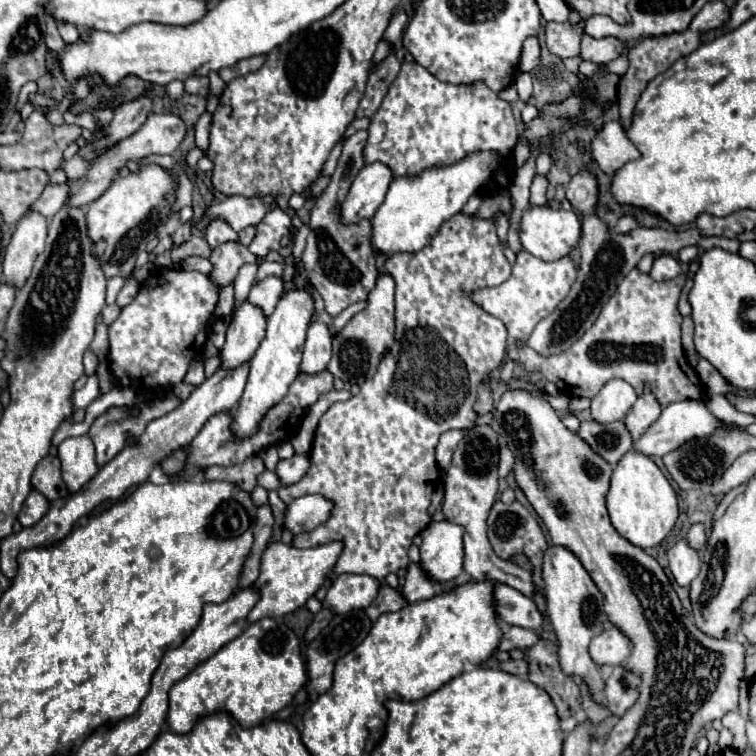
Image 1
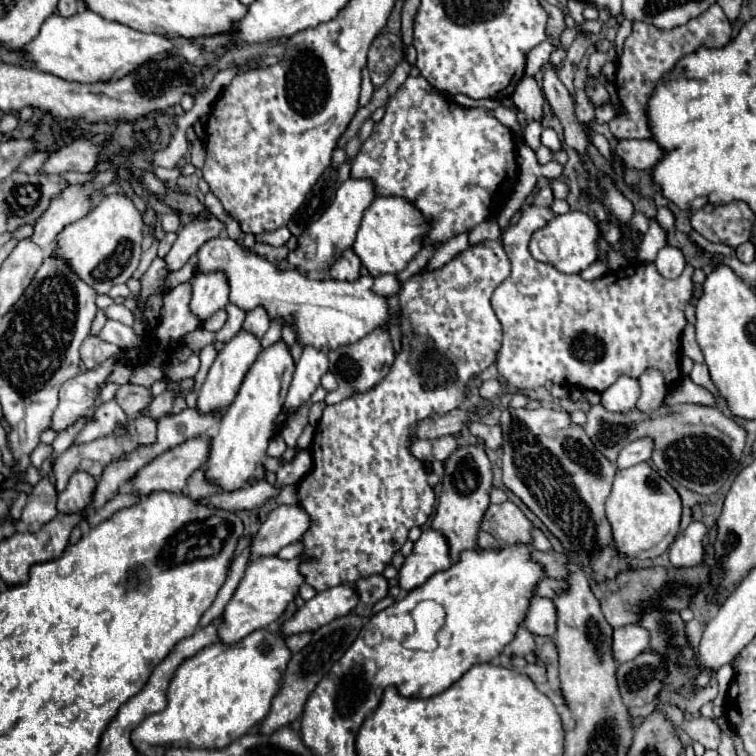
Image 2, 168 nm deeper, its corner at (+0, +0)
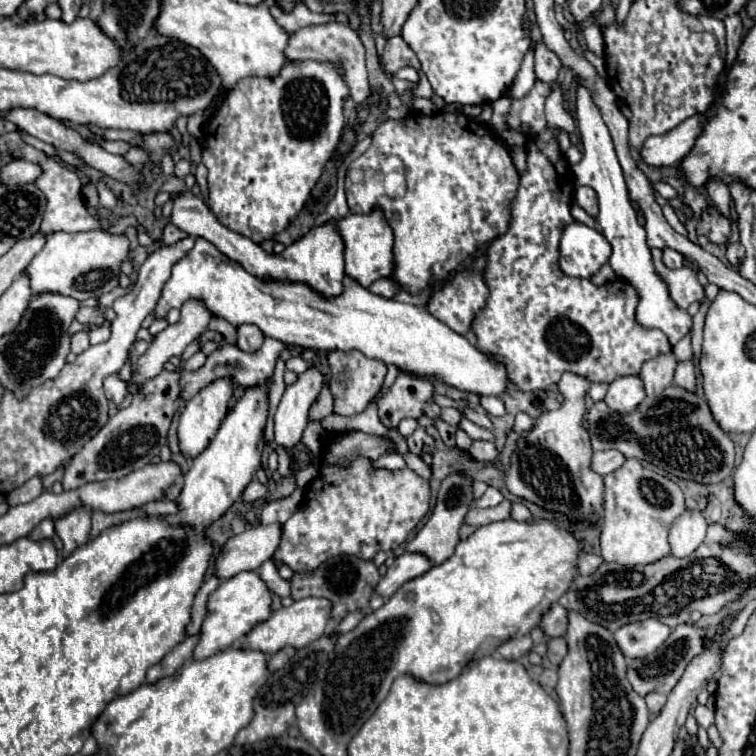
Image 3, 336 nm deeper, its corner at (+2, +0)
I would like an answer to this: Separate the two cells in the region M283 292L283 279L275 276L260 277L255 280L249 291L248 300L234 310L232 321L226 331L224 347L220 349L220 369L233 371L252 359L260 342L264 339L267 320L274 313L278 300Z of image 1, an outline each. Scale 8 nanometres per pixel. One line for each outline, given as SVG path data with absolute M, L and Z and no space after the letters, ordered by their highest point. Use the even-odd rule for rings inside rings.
M275 276L260 277L255 280L249 291L248 301L253 307L261 309L261 314L268 320L274 313L283 292L283 279Z
M248 300L234 310L231 318L224 347L219 350L220 369L224 371L233 371L252 359L267 327L261 309L253 307Z

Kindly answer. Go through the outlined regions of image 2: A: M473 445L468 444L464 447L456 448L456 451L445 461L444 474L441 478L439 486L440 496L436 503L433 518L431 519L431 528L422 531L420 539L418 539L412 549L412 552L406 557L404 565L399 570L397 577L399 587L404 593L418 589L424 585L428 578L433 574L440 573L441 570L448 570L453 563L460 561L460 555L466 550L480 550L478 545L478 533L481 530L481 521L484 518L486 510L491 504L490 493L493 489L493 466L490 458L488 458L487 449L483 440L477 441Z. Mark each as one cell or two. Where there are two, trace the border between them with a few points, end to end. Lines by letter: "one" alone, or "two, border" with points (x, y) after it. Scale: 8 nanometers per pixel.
A: two, border (430, 528), (435, 528), (444, 535), (449, 546), (449, 557), (453, 562)

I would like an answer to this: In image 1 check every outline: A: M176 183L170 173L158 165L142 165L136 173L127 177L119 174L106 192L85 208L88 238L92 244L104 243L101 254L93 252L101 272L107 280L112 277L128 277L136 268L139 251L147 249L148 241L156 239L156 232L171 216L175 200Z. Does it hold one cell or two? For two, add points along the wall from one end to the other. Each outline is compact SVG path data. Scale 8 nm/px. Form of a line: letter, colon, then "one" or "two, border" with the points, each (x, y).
A: one

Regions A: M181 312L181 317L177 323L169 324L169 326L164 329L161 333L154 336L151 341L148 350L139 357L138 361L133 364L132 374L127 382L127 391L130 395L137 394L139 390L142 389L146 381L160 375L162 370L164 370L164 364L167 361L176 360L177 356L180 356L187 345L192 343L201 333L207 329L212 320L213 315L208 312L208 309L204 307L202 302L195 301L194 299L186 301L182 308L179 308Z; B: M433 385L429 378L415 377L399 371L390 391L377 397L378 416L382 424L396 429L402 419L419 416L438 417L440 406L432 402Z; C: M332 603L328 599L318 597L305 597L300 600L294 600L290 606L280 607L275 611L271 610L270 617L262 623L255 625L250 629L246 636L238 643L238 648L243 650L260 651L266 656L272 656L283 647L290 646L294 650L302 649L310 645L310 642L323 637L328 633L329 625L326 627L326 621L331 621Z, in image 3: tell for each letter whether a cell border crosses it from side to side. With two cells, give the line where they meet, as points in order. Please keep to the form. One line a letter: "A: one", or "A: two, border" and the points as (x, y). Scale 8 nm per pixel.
A: one
B: one
C: one

